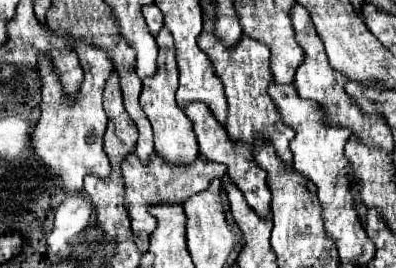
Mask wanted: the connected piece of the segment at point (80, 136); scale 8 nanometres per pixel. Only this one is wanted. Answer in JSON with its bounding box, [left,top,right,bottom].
[32,41,112,193]

